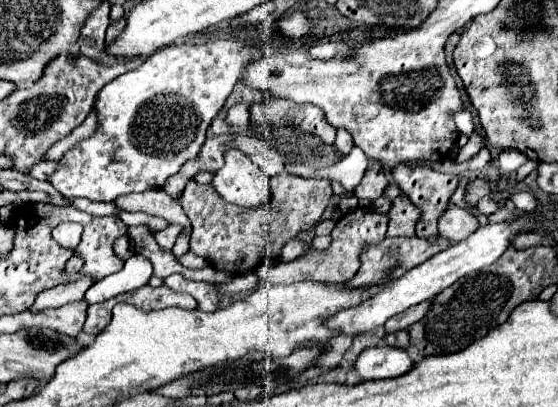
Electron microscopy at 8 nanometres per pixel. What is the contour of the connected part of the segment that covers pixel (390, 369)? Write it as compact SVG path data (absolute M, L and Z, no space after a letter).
M377 345L371 349L365 349L357 361L355 369L365 379L385 379L385 377L399 377L411 371L415 361L409 357L407 349L389 347L389 345Z

